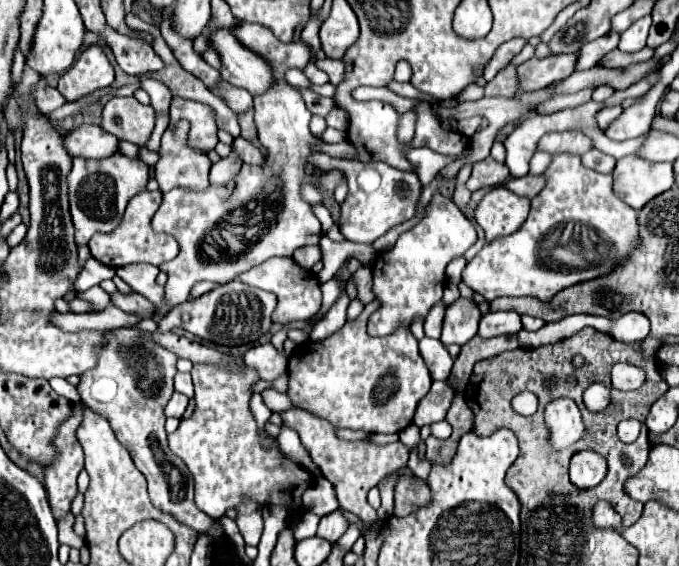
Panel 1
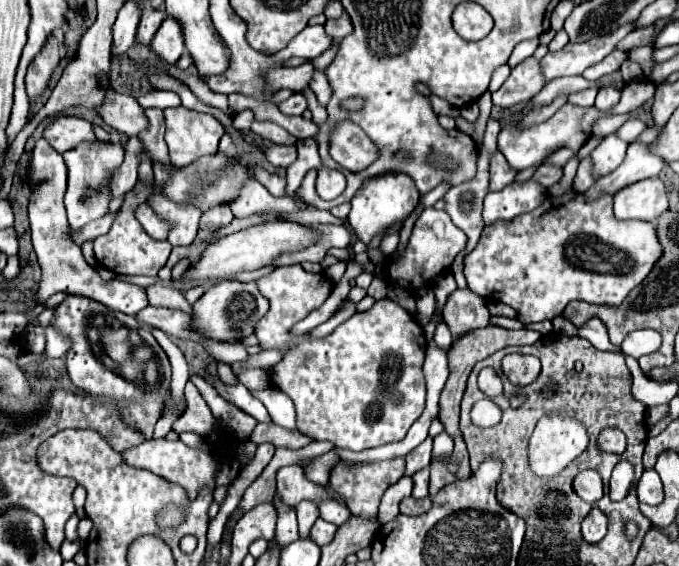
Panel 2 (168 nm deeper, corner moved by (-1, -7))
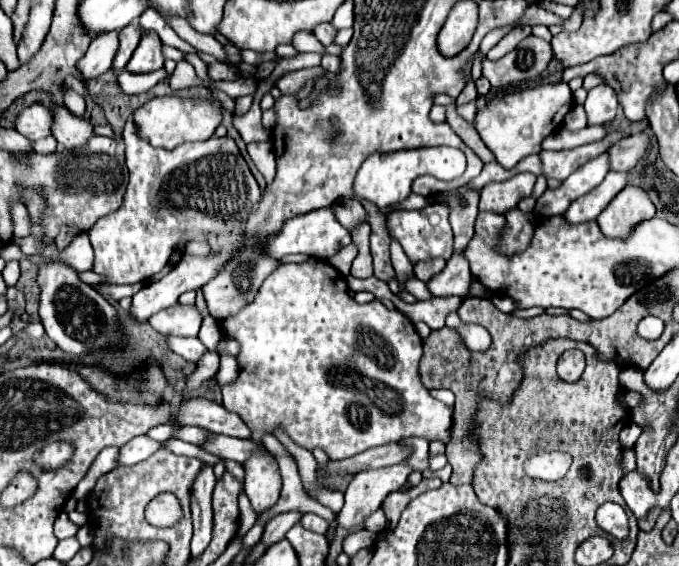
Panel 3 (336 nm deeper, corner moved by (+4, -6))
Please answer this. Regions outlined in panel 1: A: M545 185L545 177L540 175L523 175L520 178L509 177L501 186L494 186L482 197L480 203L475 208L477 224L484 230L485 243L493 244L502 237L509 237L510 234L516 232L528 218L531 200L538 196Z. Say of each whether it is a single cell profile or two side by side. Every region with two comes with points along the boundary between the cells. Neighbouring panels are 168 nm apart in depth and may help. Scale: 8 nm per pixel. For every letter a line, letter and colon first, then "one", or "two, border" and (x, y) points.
A: two, border (501, 185), (519, 196), (530, 200)

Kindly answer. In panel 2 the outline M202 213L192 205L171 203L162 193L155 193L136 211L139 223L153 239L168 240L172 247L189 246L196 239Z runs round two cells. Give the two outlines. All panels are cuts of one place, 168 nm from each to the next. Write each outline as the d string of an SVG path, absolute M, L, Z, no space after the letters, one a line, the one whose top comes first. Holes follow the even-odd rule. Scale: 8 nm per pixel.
M155 193L148 203L161 220L172 226L168 234L168 241L172 247L193 244L198 234L199 220L202 215L199 208L189 204L171 203L162 193Z
M149 203L138 206L136 217L138 217L139 223L141 223L145 232L150 234L153 239L168 240L168 234L172 226L168 222L161 220L155 210L149 206Z

